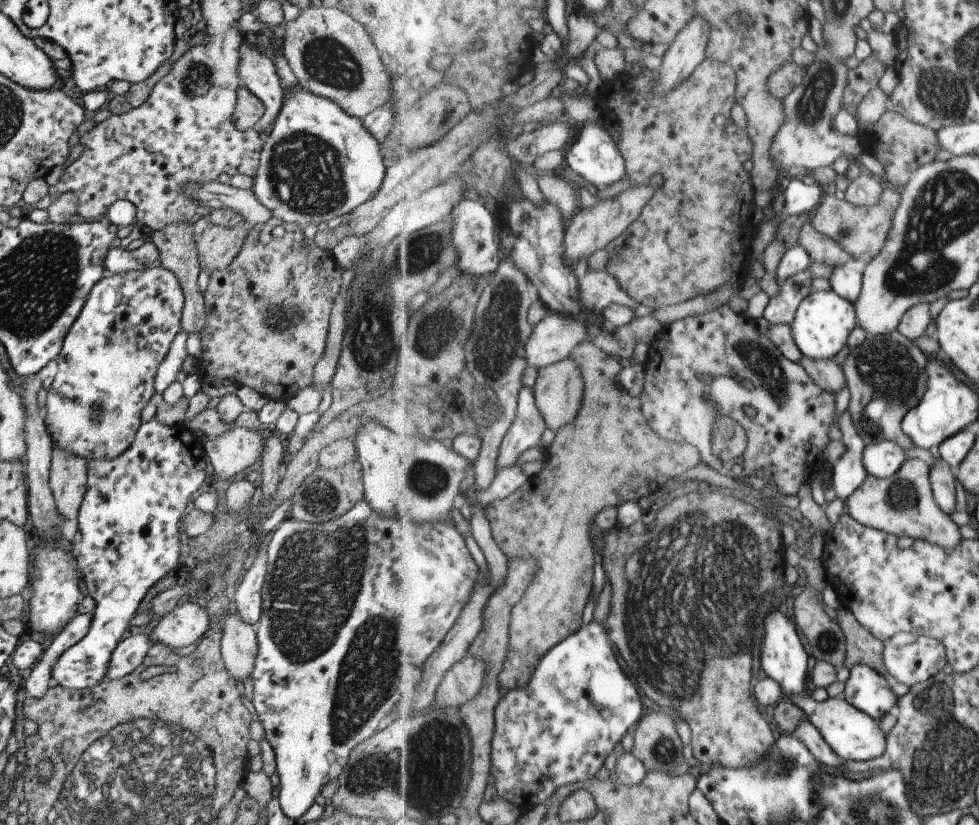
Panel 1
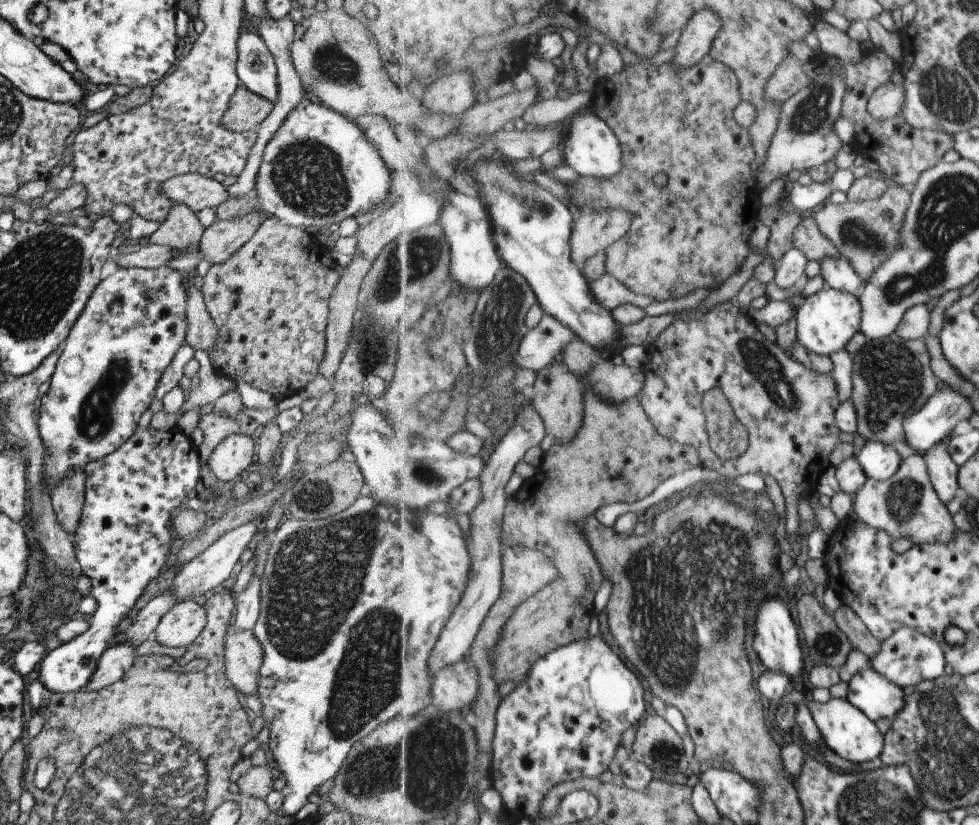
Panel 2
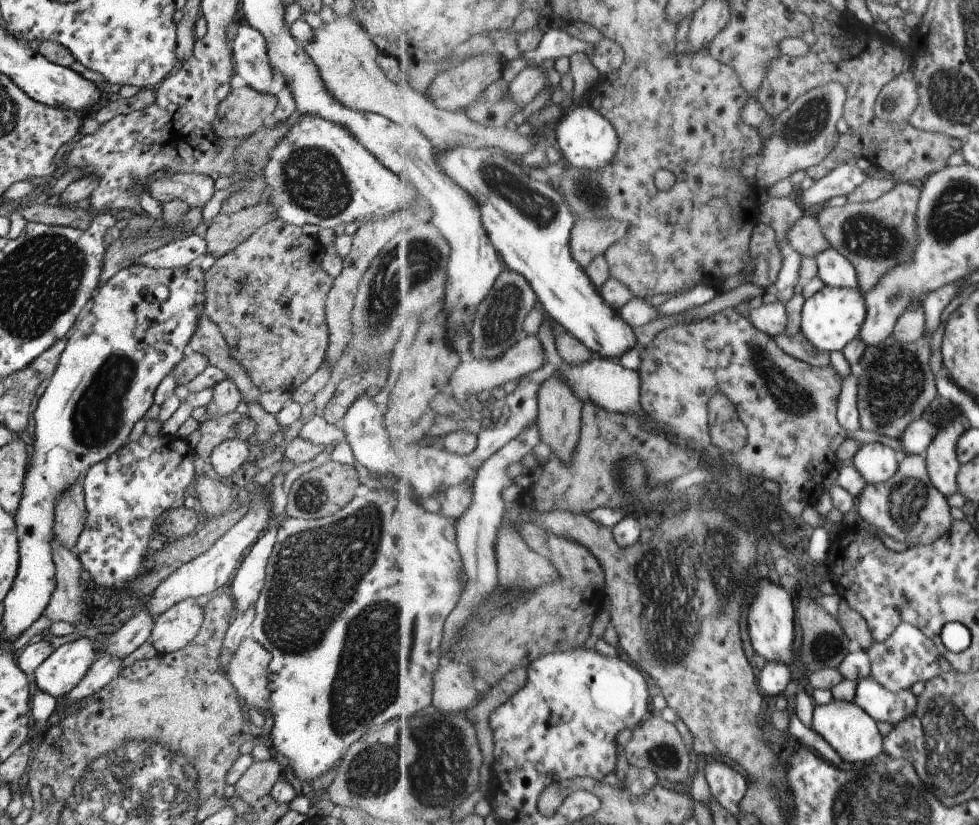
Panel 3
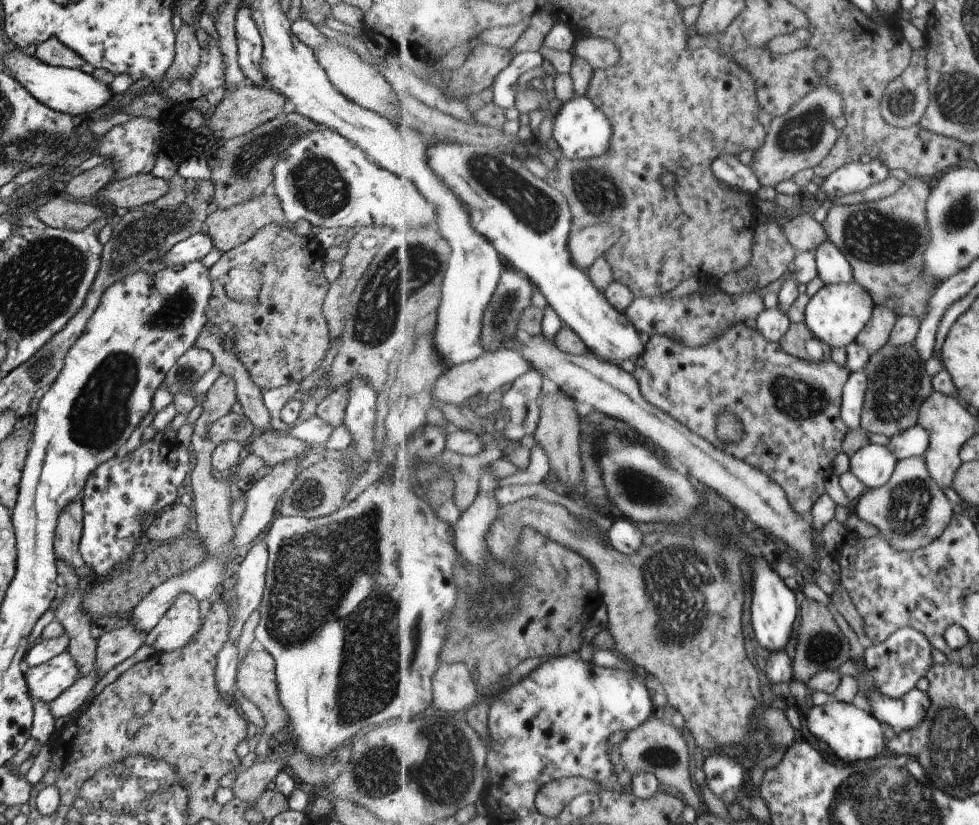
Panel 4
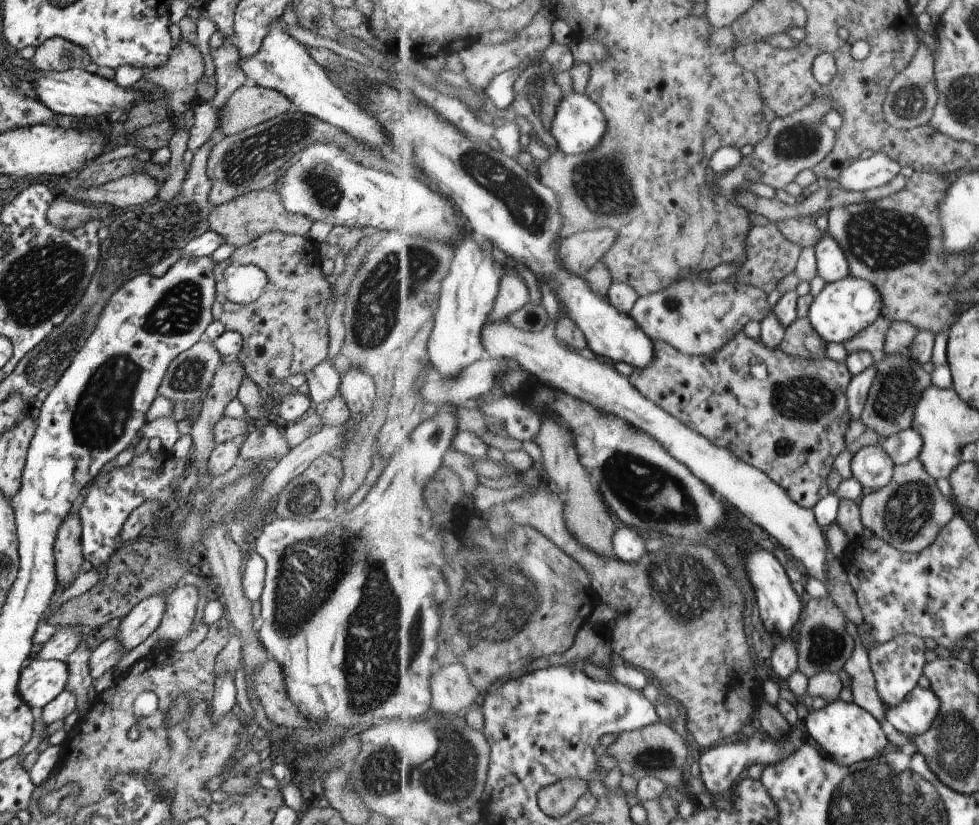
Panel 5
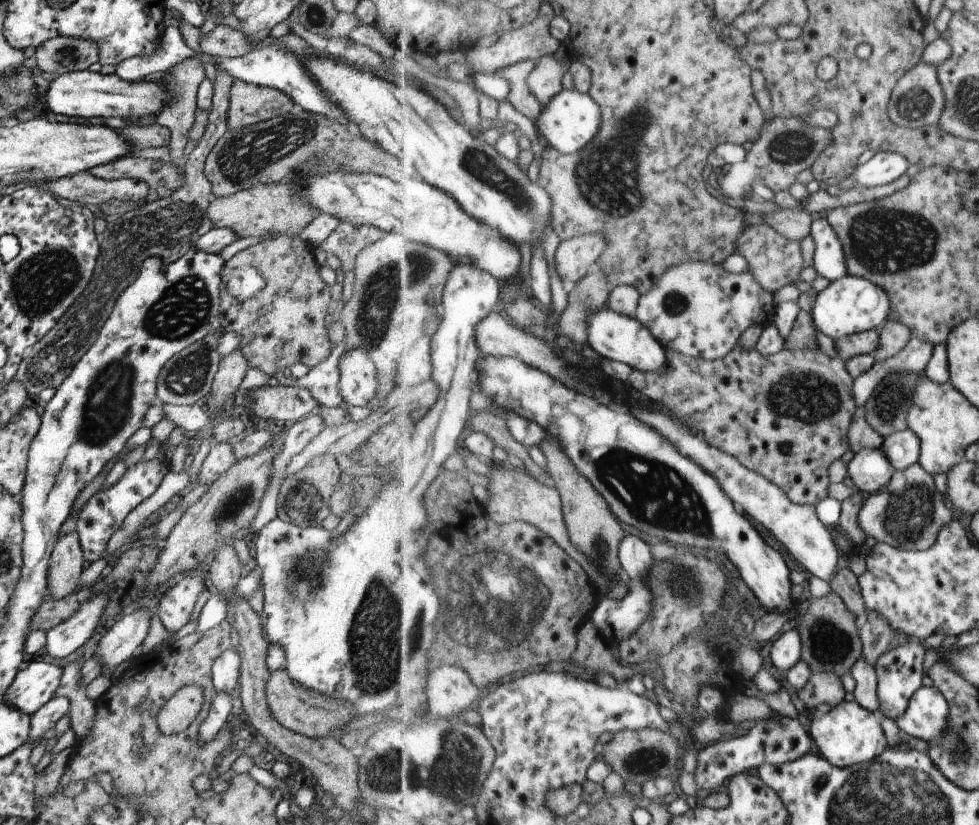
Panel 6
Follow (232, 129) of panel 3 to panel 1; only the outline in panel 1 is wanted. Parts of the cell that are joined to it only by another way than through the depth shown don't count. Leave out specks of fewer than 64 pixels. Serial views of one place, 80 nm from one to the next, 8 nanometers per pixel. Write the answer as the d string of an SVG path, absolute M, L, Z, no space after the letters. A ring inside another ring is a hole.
M240 86L237 90L237 101L231 121L239 130L252 129L265 113L265 104L249 88Z

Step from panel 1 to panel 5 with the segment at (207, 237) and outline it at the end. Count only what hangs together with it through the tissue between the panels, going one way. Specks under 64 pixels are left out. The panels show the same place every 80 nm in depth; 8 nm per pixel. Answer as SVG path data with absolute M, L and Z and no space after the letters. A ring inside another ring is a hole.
M262 189L250 191L236 198L230 198L228 202L211 206L208 215L209 230L217 232L225 238L225 242L239 247L252 240L257 239L261 234L280 231L287 235L305 236L308 234L314 220L306 217L305 214L289 213L283 205L281 196L276 190Z

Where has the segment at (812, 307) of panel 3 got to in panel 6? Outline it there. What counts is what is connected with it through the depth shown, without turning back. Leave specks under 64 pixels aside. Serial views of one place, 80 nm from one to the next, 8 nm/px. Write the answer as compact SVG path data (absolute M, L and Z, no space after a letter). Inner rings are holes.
M850 275L832 282L820 292L812 314L821 332L835 341L851 337L856 333L882 330L891 318L892 299L888 291L869 278Z

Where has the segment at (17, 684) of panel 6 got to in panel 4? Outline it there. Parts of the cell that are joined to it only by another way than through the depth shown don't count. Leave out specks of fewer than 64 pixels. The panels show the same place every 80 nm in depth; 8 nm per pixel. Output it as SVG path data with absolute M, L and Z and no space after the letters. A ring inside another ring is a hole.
M69 651L56 655L38 666L25 668L25 681L34 702L50 704L71 687L78 676L79 667L75 665Z

